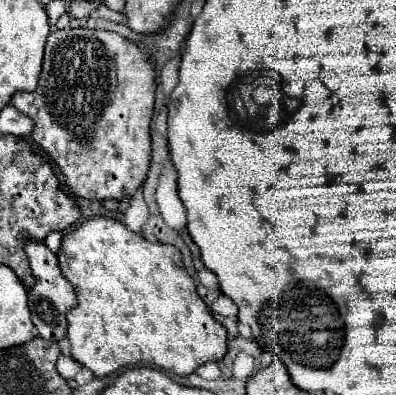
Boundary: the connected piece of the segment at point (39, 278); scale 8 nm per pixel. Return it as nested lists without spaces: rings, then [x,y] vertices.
[[[26,239],[26,255],[30,259],[30,269],[34,275],[34,287],[30,287],[28,291],[28,307],[32,313],[32,323],[42,339],[60,341],[68,331],[66,311],[76,305],[74,287],[62,275],[62,269],[58,267],[58,257],[44,243],[34,243],[34,239]]]

